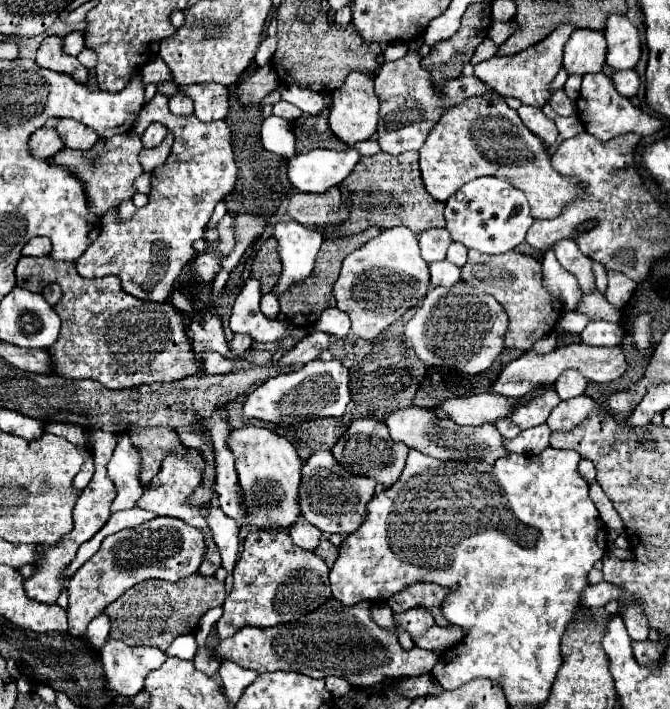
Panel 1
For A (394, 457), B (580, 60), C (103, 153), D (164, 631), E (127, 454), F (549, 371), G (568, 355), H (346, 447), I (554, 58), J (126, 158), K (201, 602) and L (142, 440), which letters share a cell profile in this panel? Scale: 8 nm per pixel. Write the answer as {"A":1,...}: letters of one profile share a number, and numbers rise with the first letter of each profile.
{"A":1,"B":2,"C":3,"D":4,"E":5,"F":6,"G":6,"H":1,"I":7,"J":3,"K":4,"L":8}

